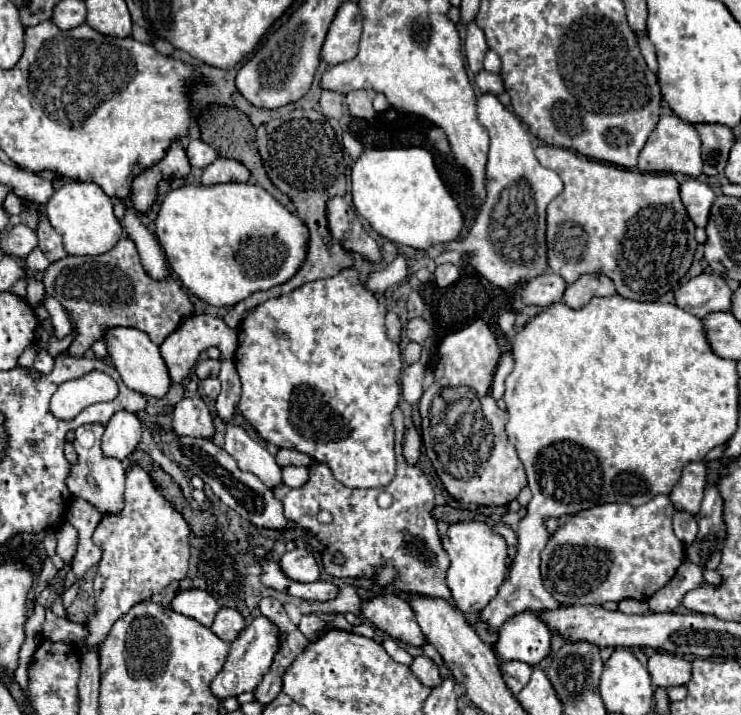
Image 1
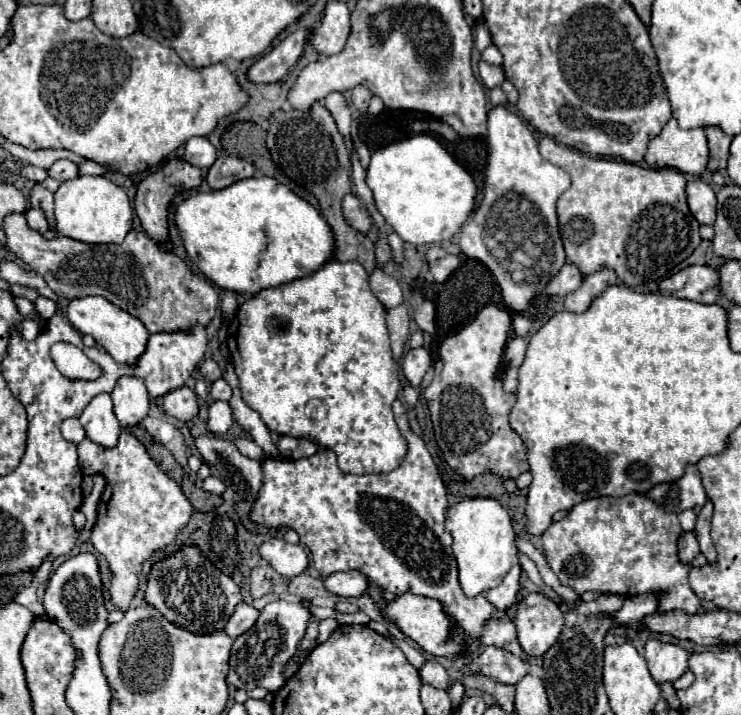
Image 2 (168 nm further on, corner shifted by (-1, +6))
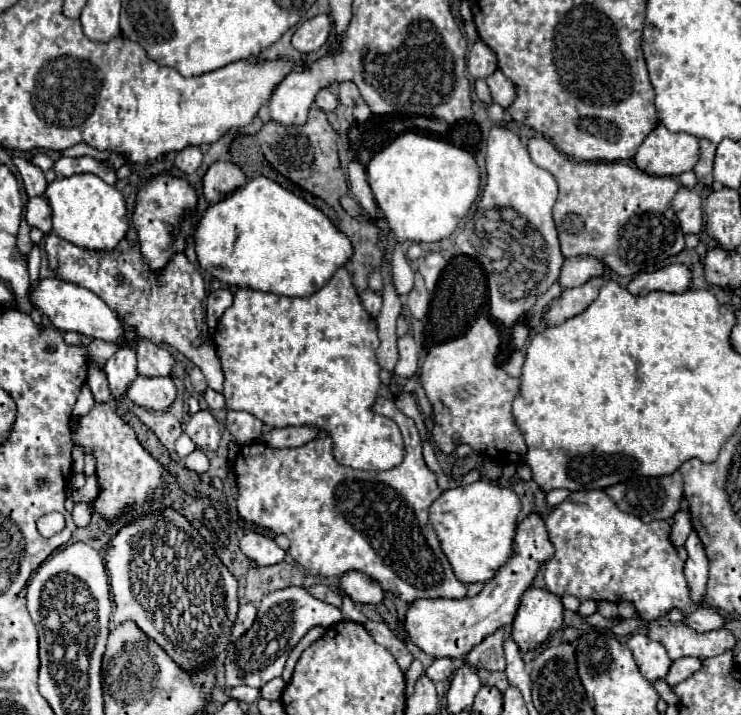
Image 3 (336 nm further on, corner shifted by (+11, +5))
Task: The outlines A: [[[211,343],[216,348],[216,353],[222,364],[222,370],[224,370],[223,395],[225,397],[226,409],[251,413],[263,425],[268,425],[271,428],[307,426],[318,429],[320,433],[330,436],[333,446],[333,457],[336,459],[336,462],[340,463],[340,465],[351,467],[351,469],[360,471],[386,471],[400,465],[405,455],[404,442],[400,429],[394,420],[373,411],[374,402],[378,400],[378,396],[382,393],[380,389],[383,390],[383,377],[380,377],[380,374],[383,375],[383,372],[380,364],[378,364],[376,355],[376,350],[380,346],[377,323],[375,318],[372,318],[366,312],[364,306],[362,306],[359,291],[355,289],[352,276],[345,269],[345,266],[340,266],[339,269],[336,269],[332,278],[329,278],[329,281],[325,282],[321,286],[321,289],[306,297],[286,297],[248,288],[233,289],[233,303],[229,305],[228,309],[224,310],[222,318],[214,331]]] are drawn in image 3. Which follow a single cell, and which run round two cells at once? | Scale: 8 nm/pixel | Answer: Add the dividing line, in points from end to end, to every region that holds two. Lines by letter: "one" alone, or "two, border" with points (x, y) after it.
A: one

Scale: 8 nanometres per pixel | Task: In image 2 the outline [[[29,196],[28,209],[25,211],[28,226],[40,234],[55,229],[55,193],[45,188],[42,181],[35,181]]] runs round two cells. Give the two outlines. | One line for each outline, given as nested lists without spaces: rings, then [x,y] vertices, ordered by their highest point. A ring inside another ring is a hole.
[[[35,181],[34,187],[32,187],[32,191],[29,196],[28,207],[41,209],[41,211],[44,211],[44,215],[46,215],[49,224],[51,224],[51,229],[55,229],[55,193],[50,192],[48,188],[45,188],[45,186],[42,185],[42,181]]]
[[[28,207],[27,211],[25,211],[25,218],[28,226],[32,230],[40,232],[40,234],[51,230],[51,224],[49,224],[48,218],[41,209]]]

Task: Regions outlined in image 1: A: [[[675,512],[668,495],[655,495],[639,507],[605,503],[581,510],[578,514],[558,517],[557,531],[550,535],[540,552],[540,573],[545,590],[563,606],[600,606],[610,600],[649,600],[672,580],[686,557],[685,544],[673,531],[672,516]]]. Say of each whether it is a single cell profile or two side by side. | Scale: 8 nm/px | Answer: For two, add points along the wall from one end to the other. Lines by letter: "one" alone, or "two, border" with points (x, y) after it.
A: one

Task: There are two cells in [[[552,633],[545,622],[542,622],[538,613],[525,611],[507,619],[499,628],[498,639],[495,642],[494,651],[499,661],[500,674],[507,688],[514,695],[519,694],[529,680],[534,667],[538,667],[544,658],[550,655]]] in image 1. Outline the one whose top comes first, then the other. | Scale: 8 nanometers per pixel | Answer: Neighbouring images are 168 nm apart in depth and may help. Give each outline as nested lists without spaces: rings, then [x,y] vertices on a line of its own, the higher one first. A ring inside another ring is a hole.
[[[525,611],[499,628],[494,651],[499,663],[517,660],[538,667],[550,655],[552,633],[538,613]]]
[[[517,660],[500,663],[499,668],[503,681],[514,695],[519,694],[527,686],[534,670],[529,664]]]

